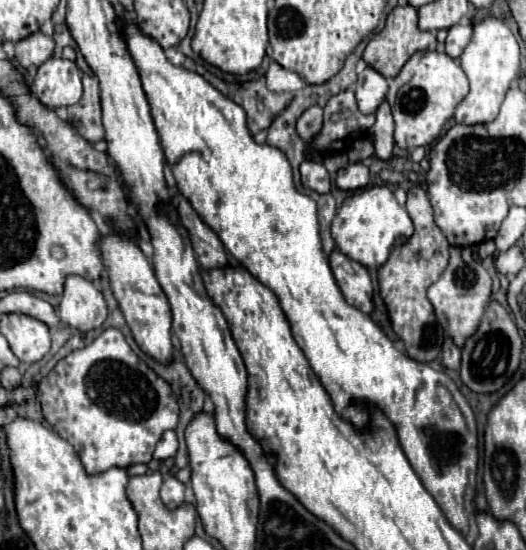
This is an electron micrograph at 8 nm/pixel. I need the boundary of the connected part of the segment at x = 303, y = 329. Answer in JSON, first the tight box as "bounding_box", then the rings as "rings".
{"bounding_box":[118,18,478,534],"rings":[[[120,18],[118,24],[128,52],[138,68],[142,88],[150,104],[152,120],[164,148],[164,156],[178,182],[178,192],[218,234],[226,252],[278,296],[278,302],[286,318],[290,320],[294,340],[304,350],[310,368],[320,378],[326,392],[332,396],[336,410],[354,426],[364,428],[368,422],[368,412],[362,408],[362,404],[374,404],[376,408],[380,408],[396,426],[400,446],[410,466],[422,480],[424,488],[434,496],[448,522],[458,532],[466,534],[468,514],[472,510],[472,478],[468,476],[470,466],[474,474],[478,464],[476,420],[474,412],[468,408],[466,398],[462,396],[462,408],[462,404],[452,400],[452,394],[446,388],[444,372],[432,370],[430,366],[420,364],[396,350],[388,336],[364,312],[344,300],[322,250],[316,202],[310,196],[296,192],[286,154],[274,146],[256,144],[246,126],[246,112],[236,102],[220,94],[200,74],[168,62],[162,46],[154,38],[140,32],[134,22],[126,22],[124,18]]]}

